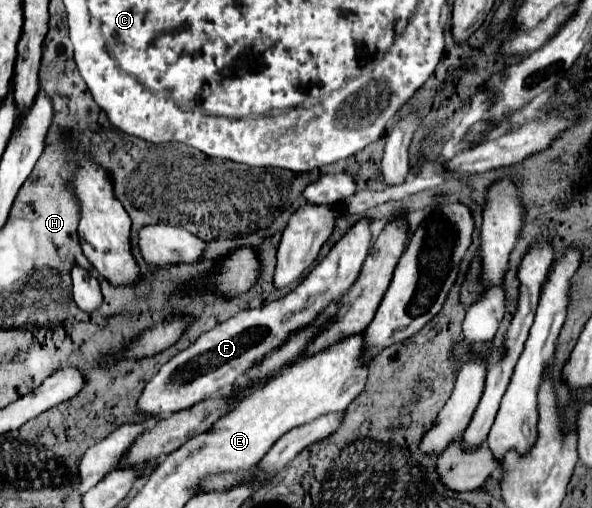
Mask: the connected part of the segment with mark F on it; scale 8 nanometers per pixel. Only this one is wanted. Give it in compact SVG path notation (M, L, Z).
M367 217L357 221L331 247L325 259L321 259L311 269L311 273L283 299L277 299L259 309L239 311L225 323L201 335L193 345L173 355L173 359L159 369L159 373L145 385L143 393L139 395L137 399L139 415L147 417L147 415L177 413L197 405L203 399L215 399L215 395L227 393L235 383L241 383L247 371L251 371L251 367L255 367L255 363L259 363L263 355L283 345L293 331L313 323L323 309L337 303L339 297L343 297L349 291L371 249L373 233L369 225L371 219Z

